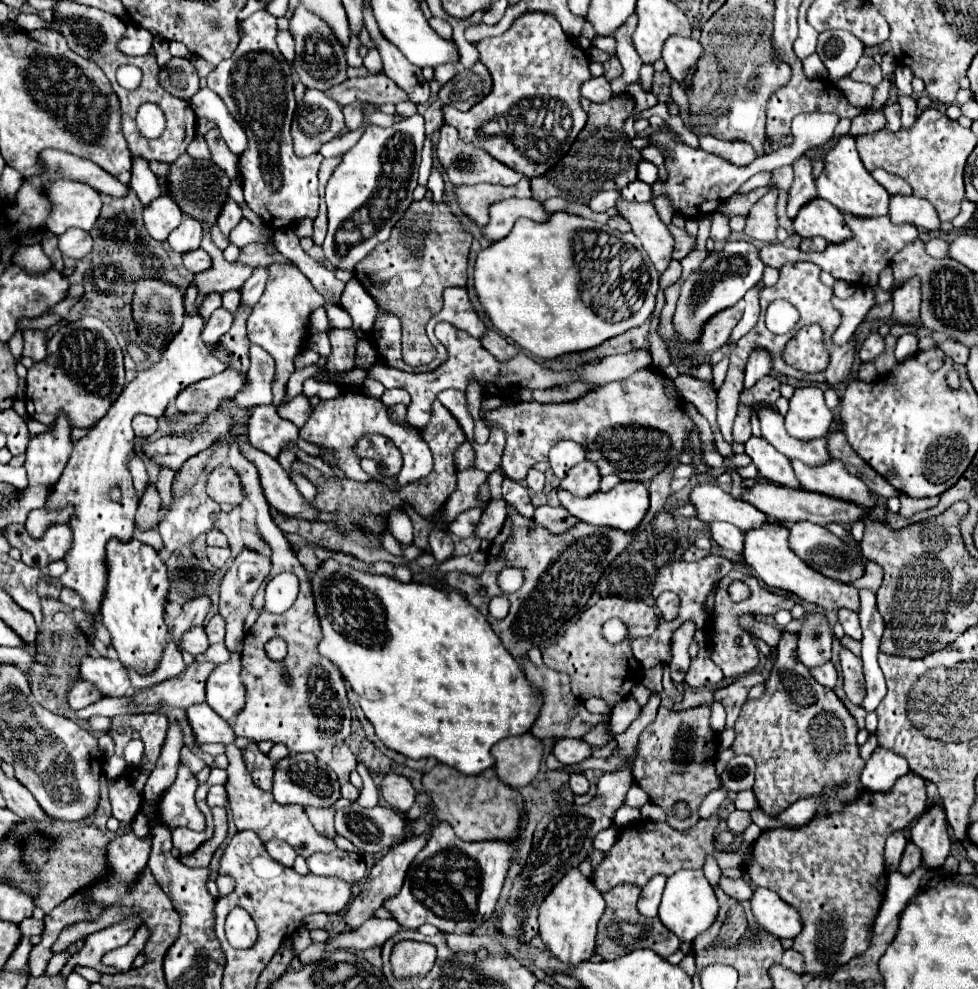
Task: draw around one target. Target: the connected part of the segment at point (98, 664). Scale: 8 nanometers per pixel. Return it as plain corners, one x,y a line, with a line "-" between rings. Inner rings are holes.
86,656
80,664
80,674
82,674
82,680
96,684
104,694
112,698
124,696
130,688
128,670
118,660

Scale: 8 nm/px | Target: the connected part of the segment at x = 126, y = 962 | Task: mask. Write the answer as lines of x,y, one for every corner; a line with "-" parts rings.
140,926
128,944
124,944
124,946
120,946
120,948
104,954
102,962
116,966
120,972
130,970
134,958
142,952
142,948
144,948
144,944
146,944
148,938
150,938
150,930
144,928
144,926

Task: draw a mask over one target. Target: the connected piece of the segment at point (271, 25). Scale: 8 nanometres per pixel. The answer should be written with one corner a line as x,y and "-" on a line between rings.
260,10
246,18
240,24
240,44
236,52
220,62
216,70
206,78
208,88
214,90
226,104
228,112
238,120
238,124
246,130
248,136
248,150
240,156
240,172
242,172
242,184
244,184
244,198
250,208
264,220
264,224
272,230
288,228
296,224
296,220
310,218
314,220
318,216
318,168
322,162
320,154
312,154
308,158
298,158
292,150
292,136
290,136
290,124
296,108
294,92
292,92
292,70
284,56
280,54
276,46
276,18
270,16
266,10

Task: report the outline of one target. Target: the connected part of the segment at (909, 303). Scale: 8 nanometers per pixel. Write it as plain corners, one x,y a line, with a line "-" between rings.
912,276
900,288
896,288
892,296
894,296
892,318
898,320
898,324
916,324
920,316
920,280

